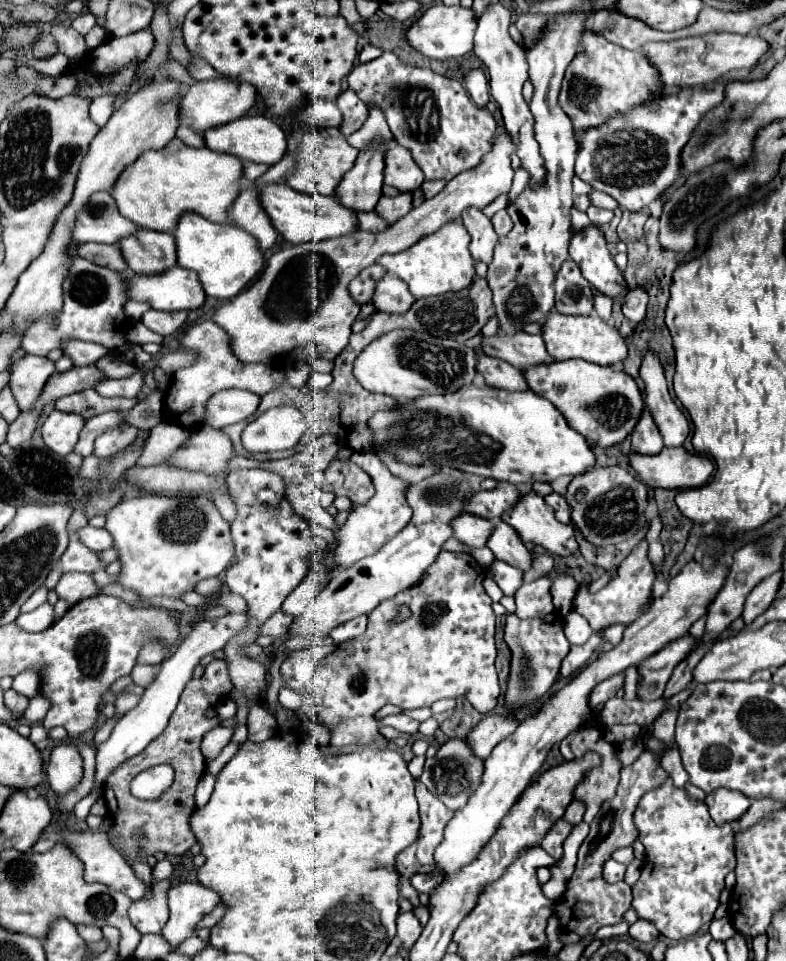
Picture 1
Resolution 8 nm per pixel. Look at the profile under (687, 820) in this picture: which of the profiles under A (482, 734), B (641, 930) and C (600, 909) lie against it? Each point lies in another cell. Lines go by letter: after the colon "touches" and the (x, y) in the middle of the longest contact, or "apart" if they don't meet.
A: apart
B: touches (654, 924)
C: touches (638, 802)

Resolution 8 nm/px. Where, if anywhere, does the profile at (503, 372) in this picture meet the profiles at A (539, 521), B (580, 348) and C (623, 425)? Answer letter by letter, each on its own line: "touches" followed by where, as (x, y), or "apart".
A: apart
B: apart
C: touches (526, 379)

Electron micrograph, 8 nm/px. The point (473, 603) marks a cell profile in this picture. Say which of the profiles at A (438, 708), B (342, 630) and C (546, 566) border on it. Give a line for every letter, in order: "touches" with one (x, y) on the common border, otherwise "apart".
A: touches (443, 698)
B: touches (359, 636)
C: apart

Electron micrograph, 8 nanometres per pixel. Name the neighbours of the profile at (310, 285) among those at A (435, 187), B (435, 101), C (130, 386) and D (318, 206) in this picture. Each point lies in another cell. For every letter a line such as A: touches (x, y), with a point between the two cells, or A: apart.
A: touches (437, 193)
B: touches (478, 164)
C: apart
D: touches (322, 241)

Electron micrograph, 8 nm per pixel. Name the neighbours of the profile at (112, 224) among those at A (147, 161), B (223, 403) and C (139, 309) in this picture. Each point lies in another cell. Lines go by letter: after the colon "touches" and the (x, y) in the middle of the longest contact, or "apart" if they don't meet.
A: touches (121, 213)
B: apart
C: apart

